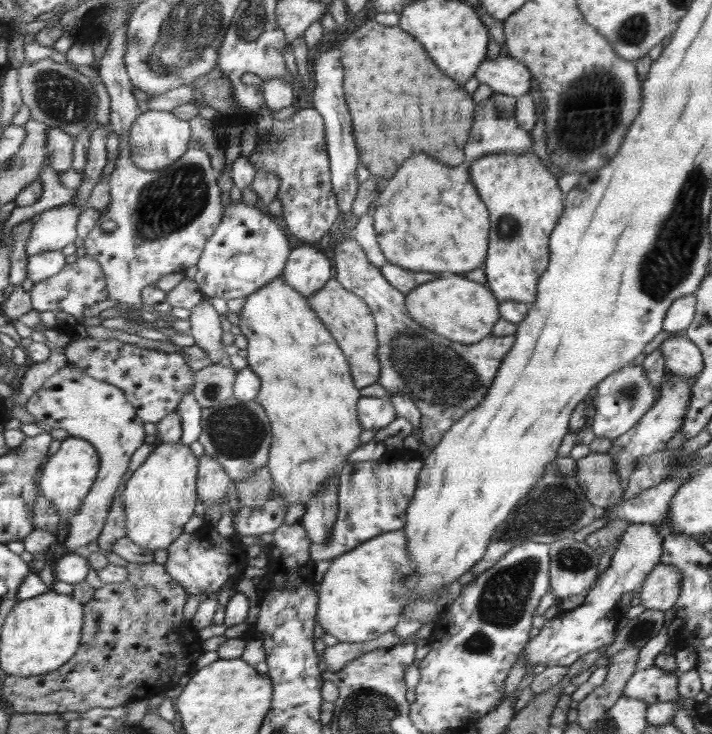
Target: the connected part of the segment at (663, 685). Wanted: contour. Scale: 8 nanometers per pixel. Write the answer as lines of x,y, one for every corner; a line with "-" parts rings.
652,665
646,669
637,669
628,679
623,688
623,696
626,698
638,698
638,701
648,704
648,706
658,702
678,702
680,692
677,690
680,684
679,670
669,672
661,667

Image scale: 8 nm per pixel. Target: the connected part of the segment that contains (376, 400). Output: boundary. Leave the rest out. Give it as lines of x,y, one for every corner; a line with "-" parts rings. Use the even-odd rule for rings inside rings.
364,396
358,405
361,426
366,430
381,429
396,419
397,411
390,398

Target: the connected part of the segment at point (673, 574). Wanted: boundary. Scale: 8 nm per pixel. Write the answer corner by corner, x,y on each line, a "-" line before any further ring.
659,563
638,589
642,606
646,610
673,608
681,596
683,578
682,570
676,566

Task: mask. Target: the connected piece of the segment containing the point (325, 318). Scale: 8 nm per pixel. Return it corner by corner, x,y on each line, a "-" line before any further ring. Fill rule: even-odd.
330,279
327,285
306,298
309,308
312,308
322,323
328,327
332,337
336,339
340,349
346,356
351,376
359,389
370,386
378,380
381,369
377,358
378,342
375,320
362,298
352,291
345,290
338,279

